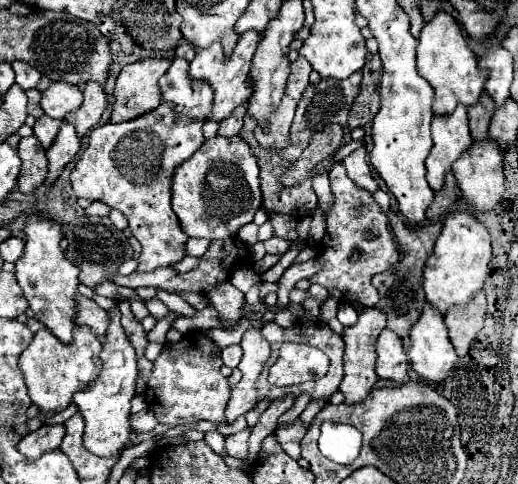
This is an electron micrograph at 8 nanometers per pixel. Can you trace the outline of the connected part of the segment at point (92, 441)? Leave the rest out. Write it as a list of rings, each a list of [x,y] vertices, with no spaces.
[[[112,309],[110,311],[112,325],[108,327],[106,335],[106,345],[102,349],[102,373],[100,377],[88,385],[86,391],[78,391],[74,395],[74,403],[78,405],[80,415],[84,417],[86,429],[84,429],[84,447],[102,457],[102,459],[118,459],[128,445],[132,427],[130,427],[130,399],[134,397],[136,391],[136,375],[138,375],[138,365],[136,365],[136,353],[130,341],[126,339],[126,333],[120,325],[120,311]]]

